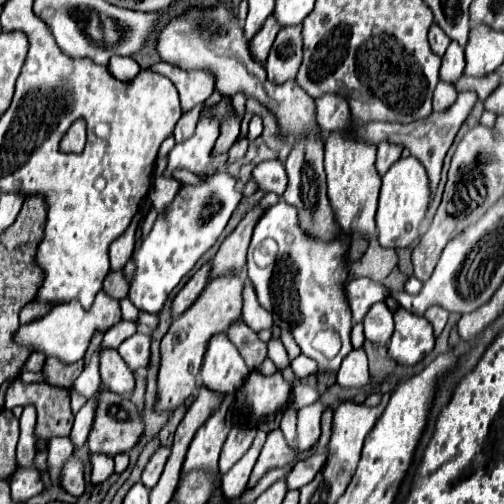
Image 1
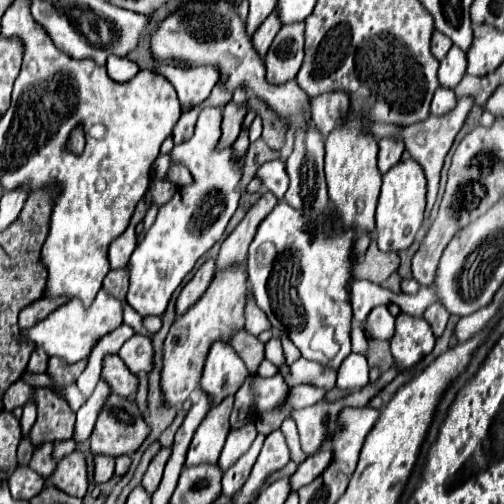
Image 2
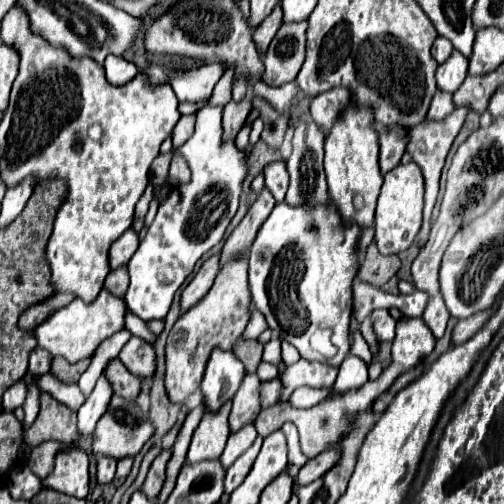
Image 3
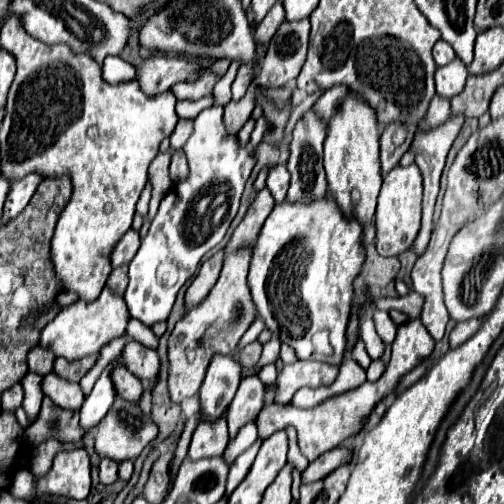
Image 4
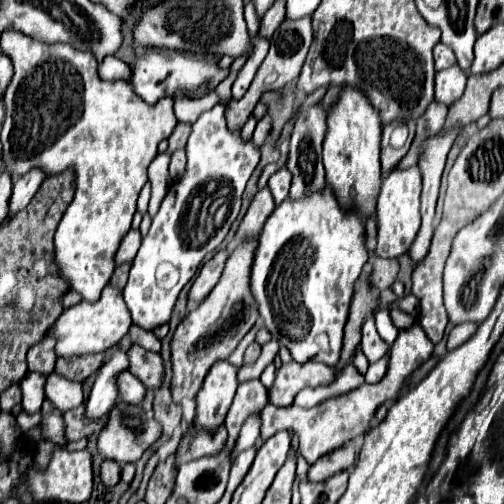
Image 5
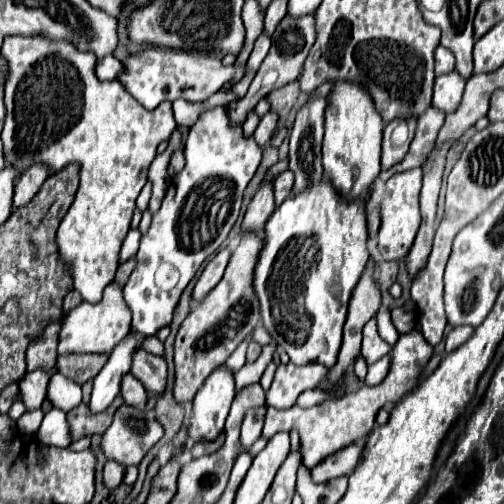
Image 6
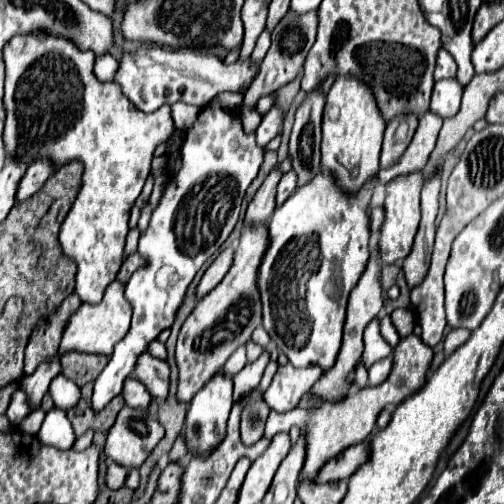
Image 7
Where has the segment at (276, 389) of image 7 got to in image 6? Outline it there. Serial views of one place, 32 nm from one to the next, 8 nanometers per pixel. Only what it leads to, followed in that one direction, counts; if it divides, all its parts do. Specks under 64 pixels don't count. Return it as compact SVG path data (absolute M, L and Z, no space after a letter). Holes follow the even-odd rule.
M280 364L274 376L272 386L266 390L266 404L278 410L292 408L298 400L298 396L308 390L316 388L318 382L326 378L328 370L322 364L306 364L306 366L296 366L296 364Z

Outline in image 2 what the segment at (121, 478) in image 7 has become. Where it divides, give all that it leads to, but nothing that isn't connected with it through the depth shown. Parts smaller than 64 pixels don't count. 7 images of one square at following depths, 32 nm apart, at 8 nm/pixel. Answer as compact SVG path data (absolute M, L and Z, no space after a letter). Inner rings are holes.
M96 456L96 470L94 470L94 482L102 484L108 482L114 476L114 460L110 456Z

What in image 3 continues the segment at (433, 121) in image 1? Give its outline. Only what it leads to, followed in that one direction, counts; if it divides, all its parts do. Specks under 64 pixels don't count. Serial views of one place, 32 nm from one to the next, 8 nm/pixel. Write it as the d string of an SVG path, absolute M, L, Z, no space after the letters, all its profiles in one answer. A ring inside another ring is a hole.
M458 108L456 112L452 112L446 120L442 122L422 122L418 126L414 126L410 130L410 142L408 142L408 152L412 154L414 162L420 166L422 174L424 174L424 184L426 184L426 194L424 194L424 222L422 222L422 230L418 234L418 246L422 248L428 240L428 234L430 234L430 226L432 226L432 208L434 208L434 202L436 202L436 196L438 196L438 182L440 182L440 172L444 168L444 160L446 160L446 154L454 142L454 138L458 136L462 124L464 124L464 118L466 118L466 108Z

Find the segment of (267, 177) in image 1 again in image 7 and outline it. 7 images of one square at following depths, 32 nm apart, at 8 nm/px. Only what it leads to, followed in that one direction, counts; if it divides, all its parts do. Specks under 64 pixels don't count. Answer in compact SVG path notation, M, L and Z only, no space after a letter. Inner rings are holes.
M290 170L290 172L286 172L286 174L282 176L282 180L280 180L280 184L278 184L276 206L280 206L280 204L286 202L286 198L296 190L296 182L298 182L298 176L296 176L294 170Z

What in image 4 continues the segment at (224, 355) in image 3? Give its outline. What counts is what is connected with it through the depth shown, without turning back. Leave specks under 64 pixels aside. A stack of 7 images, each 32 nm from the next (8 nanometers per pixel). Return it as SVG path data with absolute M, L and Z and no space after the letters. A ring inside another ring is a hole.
M214 356L200 388L200 420L216 422L230 406L238 384L242 366L230 356Z

